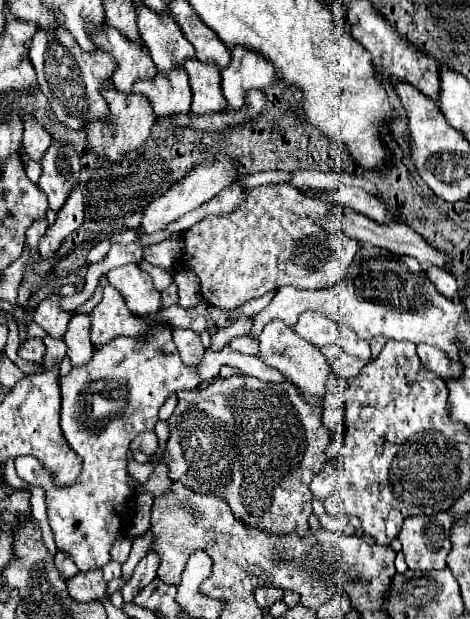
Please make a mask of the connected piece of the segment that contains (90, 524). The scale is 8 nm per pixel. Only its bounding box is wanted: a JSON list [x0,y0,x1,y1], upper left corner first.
[46,328,290,572]

